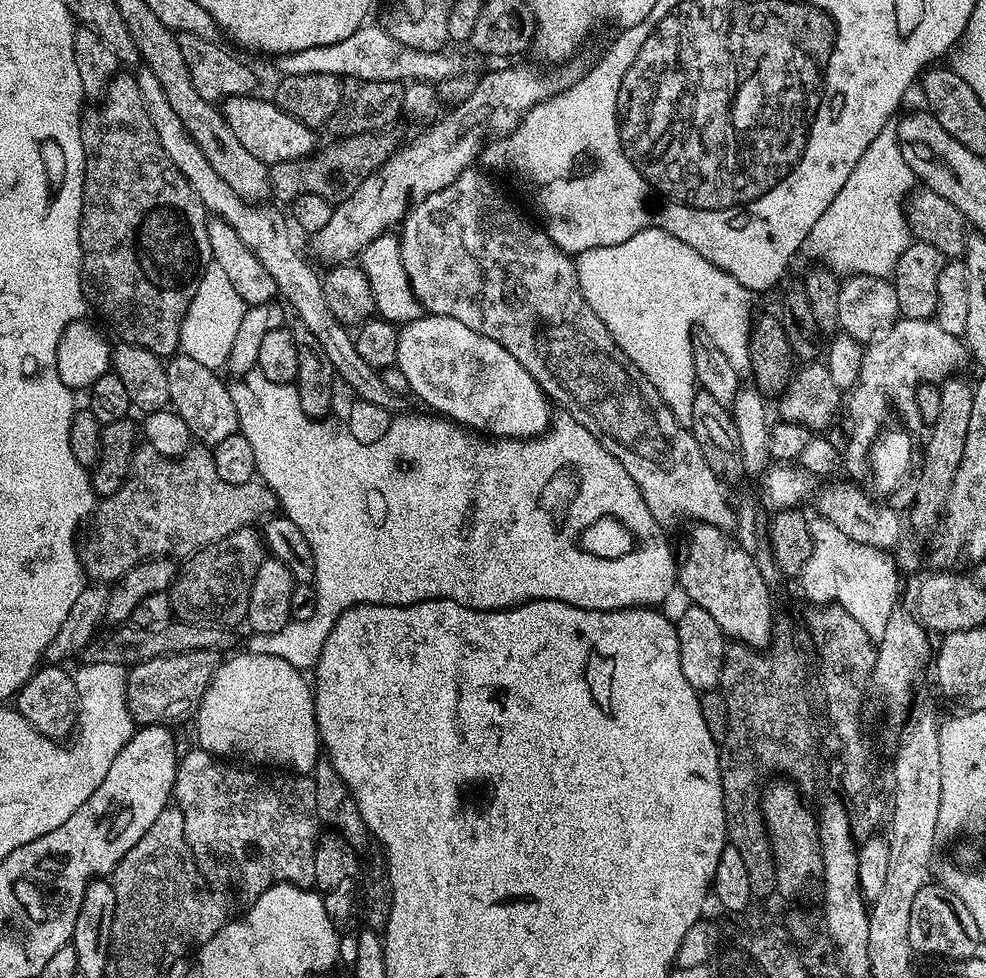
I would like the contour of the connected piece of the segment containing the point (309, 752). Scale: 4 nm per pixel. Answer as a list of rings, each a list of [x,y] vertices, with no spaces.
[[[243,651],[242,656],[232,656],[229,660],[225,659],[220,667],[216,669],[214,678],[210,682],[210,686],[206,690],[206,694],[202,698],[199,708],[194,713],[194,721],[196,720],[196,741],[195,743],[204,751],[212,753],[214,756],[221,758],[236,758],[232,756],[241,756],[241,761],[256,764],[273,764],[273,769],[287,770],[292,774],[311,774],[316,769],[316,763],[322,758],[322,745],[320,742],[320,731],[316,725],[316,697],[314,695],[313,685],[310,683],[303,671],[294,666],[290,666],[290,662],[282,662],[282,658],[274,658],[266,654],[258,654],[257,652]]]

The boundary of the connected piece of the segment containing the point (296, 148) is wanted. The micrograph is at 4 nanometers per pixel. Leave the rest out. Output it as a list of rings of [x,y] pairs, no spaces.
[[[256,94],[231,96],[222,101],[222,111],[230,130],[234,130],[234,138],[238,138],[254,158],[269,166],[312,155],[317,147],[317,133],[298,122],[298,118],[290,118],[290,114],[283,112],[271,99],[259,100],[258,97]]]

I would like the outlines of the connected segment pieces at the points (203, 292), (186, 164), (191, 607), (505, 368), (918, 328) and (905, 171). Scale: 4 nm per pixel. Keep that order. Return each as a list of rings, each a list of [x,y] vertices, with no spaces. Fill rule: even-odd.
[[[211,263],[198,282],[198,290],[186,310],[186,318],[180,327],[179,351],[183,355],[194,358],[194,362],[213,370],[225,367],[230,358],[230,349],[234,346],[234,338],[238,335],[238,326],[244,317],[246,305],[244,299],[234,290],[230,277],[222,270],[222,266]]]
[[[141,67],[139,71],[135,73],[136,85],[142,94],[146,114],[150,114],[150,126],[154,126],[154,134],[158,134],[162,150],[166,150],[170,162],[174,162],[174,166],[178,166],[178,170],[188,179],[209,213],[215,219],[224,220],[234,226],[238,238],[246,242],[254,258],[258,258],[258,262],[266,266],[270,278],[274,278],[277,293],[281,297],[284,295],[288,299],[287,307],[296,311],[295,319],[304,324],[306,330],[311,330],[314,338],[318,338],[318,346],[322,346],[326,358],[330,358],[330,366],[334,366],[339,383],[345,384],[357,400],[374,402],[374,406],[382,406],[382,410],[390,414],[403,413],[405,397],[390,390],[383,375],[358,355],[353,333],[334,316],[329,303],[326,302],[321,273],[316,273],[304,261],[303,254],[296,249],[295,242],[288,237],[288,232],[280,225],[279,218],[270,209],[260,208],[264,206],[244,200],[234,192],[233,187],[214,171],[214,166],[206,162],[206,154],[202,154],[198,142],[190,138],[190,134],[182,126],[182,118],[178,118],[176,111],[170,107],[170,102],[166,102],[166,94],[162,91],[158,78],[154,78],[152,71],[146,67]]]
[[[255,527],[239,528],[218,542],[199,548],[183,561],[178,575],[172,582],[170,599],[177,621],[198,626],[235,629],[248,618],[250,590],[258,566],[266,559],[266,549]]]
[[[422,314],[418,318],[403,323],[399,332],[399,348],[396,366],[402,370],[405,375],[408,389],[412,394],[416,394],[430,409],[439,415],[445,416],[447,419],[462,425],[463,427],[492,435],[496,438],[503,439],[532,439],[533,436],[541,436],[547,431],[552,421],[552,410],[548,398],[544,395],[538,386],[536,379],[526,370],[524,366],[505,347],[499,346],[498,342],[494,342],[485,335],[478,335],[474,330],[462,324],[456,318],[447,318],[445,315]]]
[[[897,320],[895,326],[883,336],[876,337],[863,349],[860,379],[855,385],[860,396],[872,392],[872,388],[896,388],[896,384],[912,384],[916,380],[921,386],[928,380],[943,382],[957,371],[956,368],[966,360],[966,345],[961,337],[946,334],[942,326],[931,320]]]
[[[895,127],[882,129],[878,138],[870,142],[866,154],[858,158],[858,166],[850,170],[850,178],[838,190],[834,202],[814,222],[806,252],[837,274],[891,277],[898,258],[902,258],[902,250],[910,243],[906,201],[917,184],[916,176],[900,153]]]

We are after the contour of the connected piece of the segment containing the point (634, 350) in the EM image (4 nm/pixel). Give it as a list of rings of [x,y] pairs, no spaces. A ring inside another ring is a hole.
[[[647,228],[634,234],[634,238],[626,238],[626,242],[618,242],[618,246],[602,246],[579,253],[574,263],[586,302],[594,314],[602,318],[606,330],[610,330],[614,342],[626,354],[626,358],[630,358],[630,362],[634,362],[634,366],[638,366],[638,370],[642,370],[642,374],[654,382],[658,394],[662,394],[662,402],[670,406],[674,415],[688,420],[694,410],[694,398],[698,391],[692,357],[695,328],[711,338],[714,346],[718,346],[718,350],[730,358],[730,366],[734,366],[737,372],[744,374],[749,371],[748,338],[754,320],[753,297],[746,286],[702,258],[702,254],[686,246],[686,242],[657,228]]]

